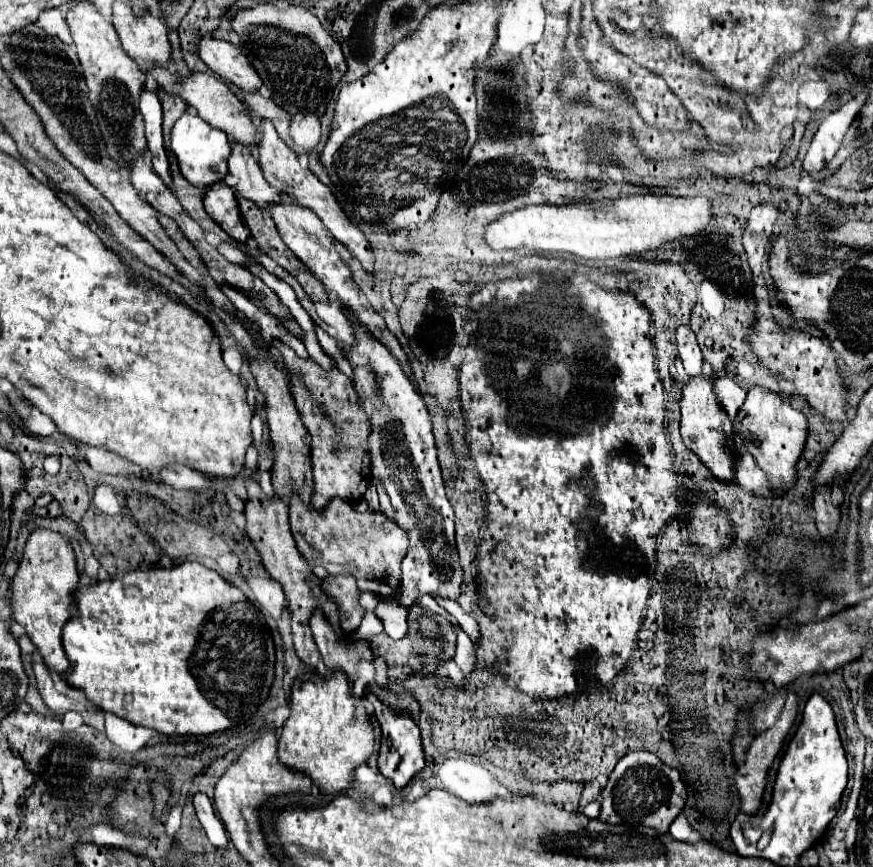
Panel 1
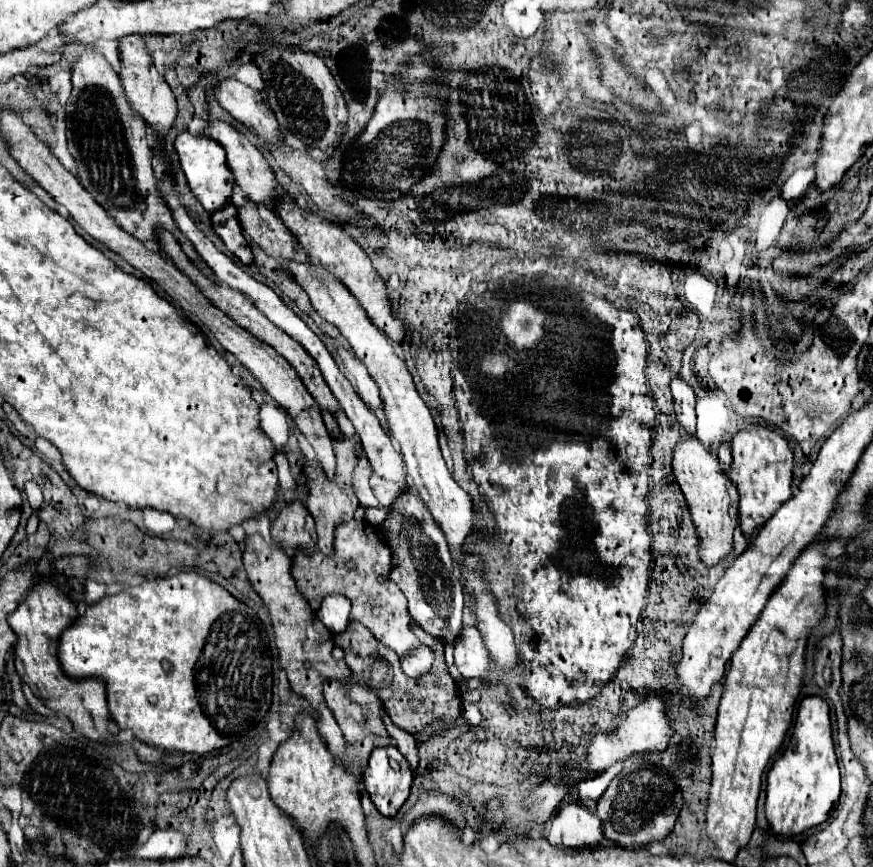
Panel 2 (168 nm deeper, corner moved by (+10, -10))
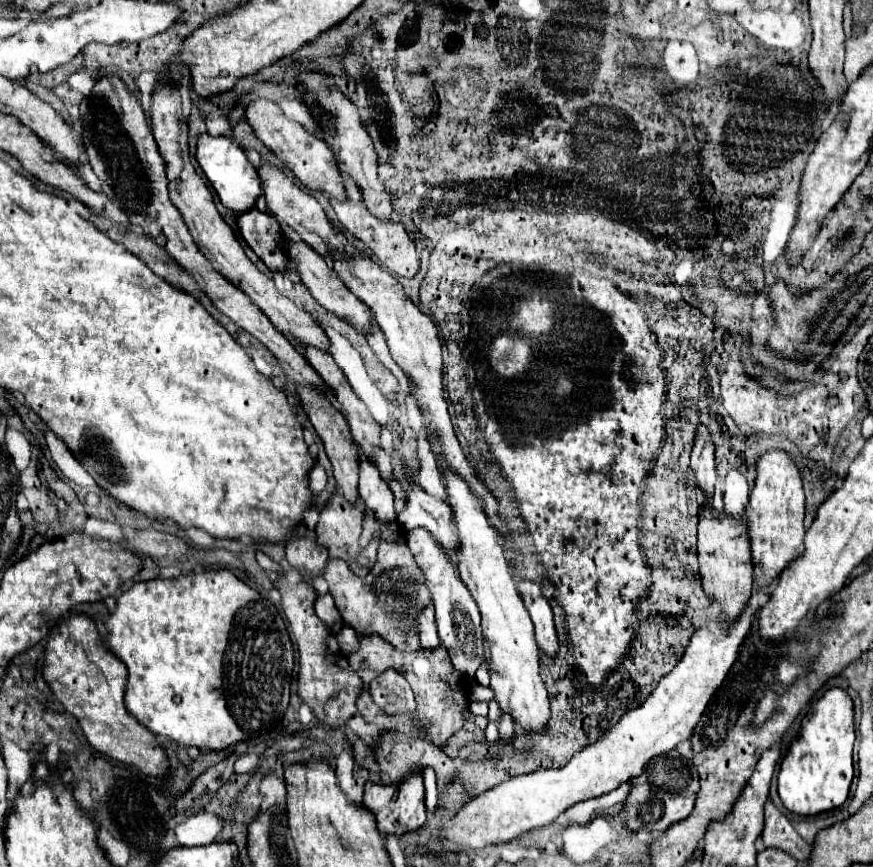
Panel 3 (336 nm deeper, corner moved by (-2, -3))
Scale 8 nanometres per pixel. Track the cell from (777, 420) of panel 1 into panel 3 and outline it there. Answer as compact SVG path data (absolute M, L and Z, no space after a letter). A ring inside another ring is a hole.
M770 449L762 453L756 461L756 483L750 491L750 501L746 505L746 523L750 529L750 547L756 567L756 583L768 587L772 579L794 559L794 553L802 549L804 537L804 489L800 469L794 457L780 449Z

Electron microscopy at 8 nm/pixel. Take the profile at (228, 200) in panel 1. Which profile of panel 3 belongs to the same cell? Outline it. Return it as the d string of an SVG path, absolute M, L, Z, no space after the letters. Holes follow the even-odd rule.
M252 207L250 211L240 213L236 223L244 241L270 271L282 271L286 267L286 251L282 251L280 225L270 213L262 213Z

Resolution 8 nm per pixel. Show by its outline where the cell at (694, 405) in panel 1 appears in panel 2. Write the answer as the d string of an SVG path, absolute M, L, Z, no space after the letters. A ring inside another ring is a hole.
M686 436L674 450L672 472L686 498L690 518L696 526L698 556L704 566L712 568L732 550L732 534L738 524L738 492L728 476L720 472L716 454L704 450L696 436Z

